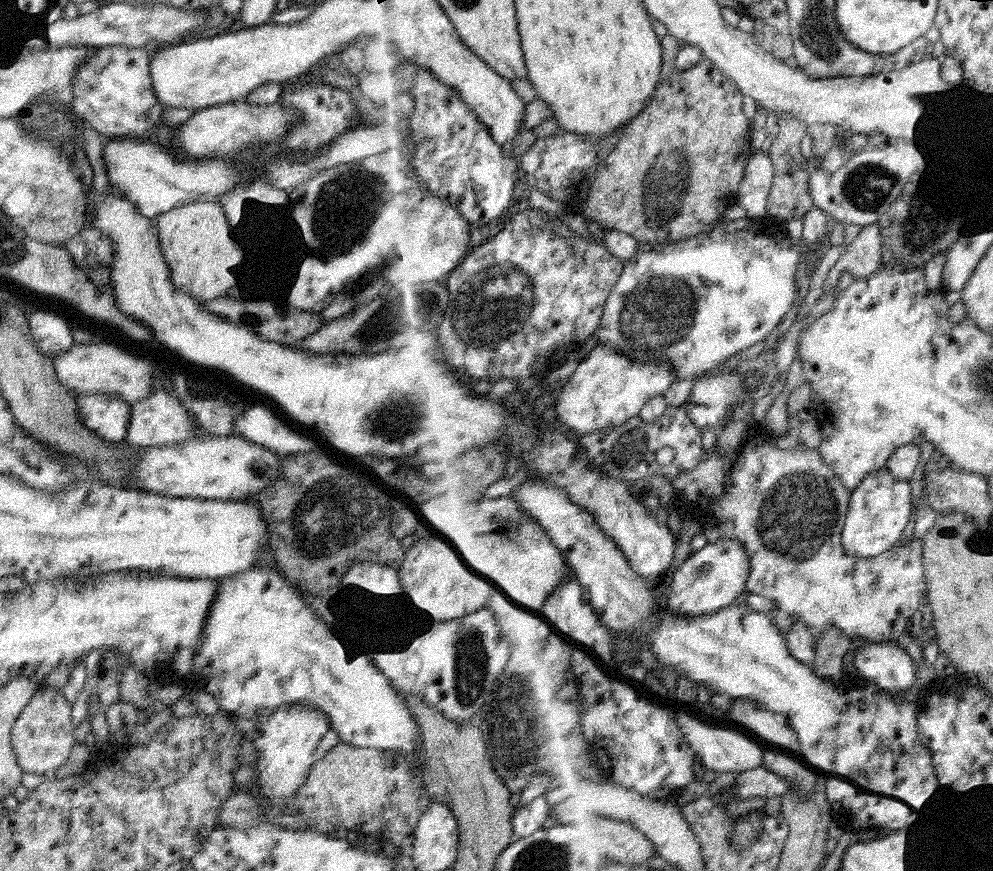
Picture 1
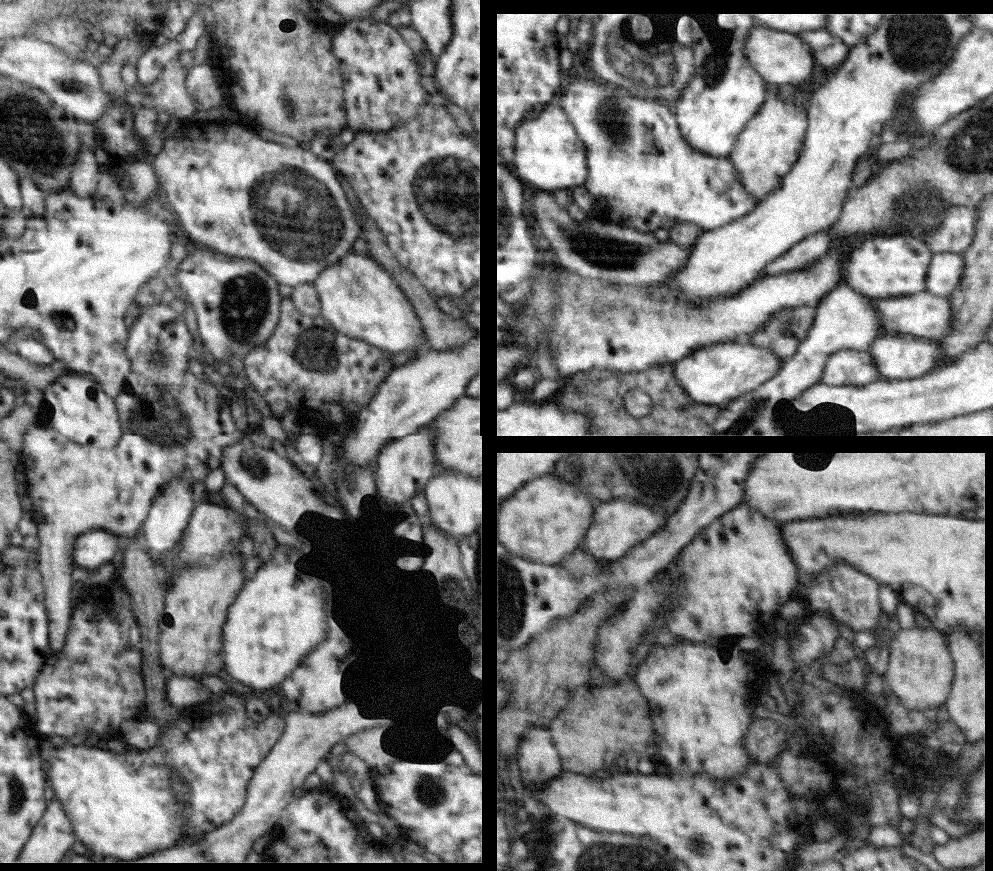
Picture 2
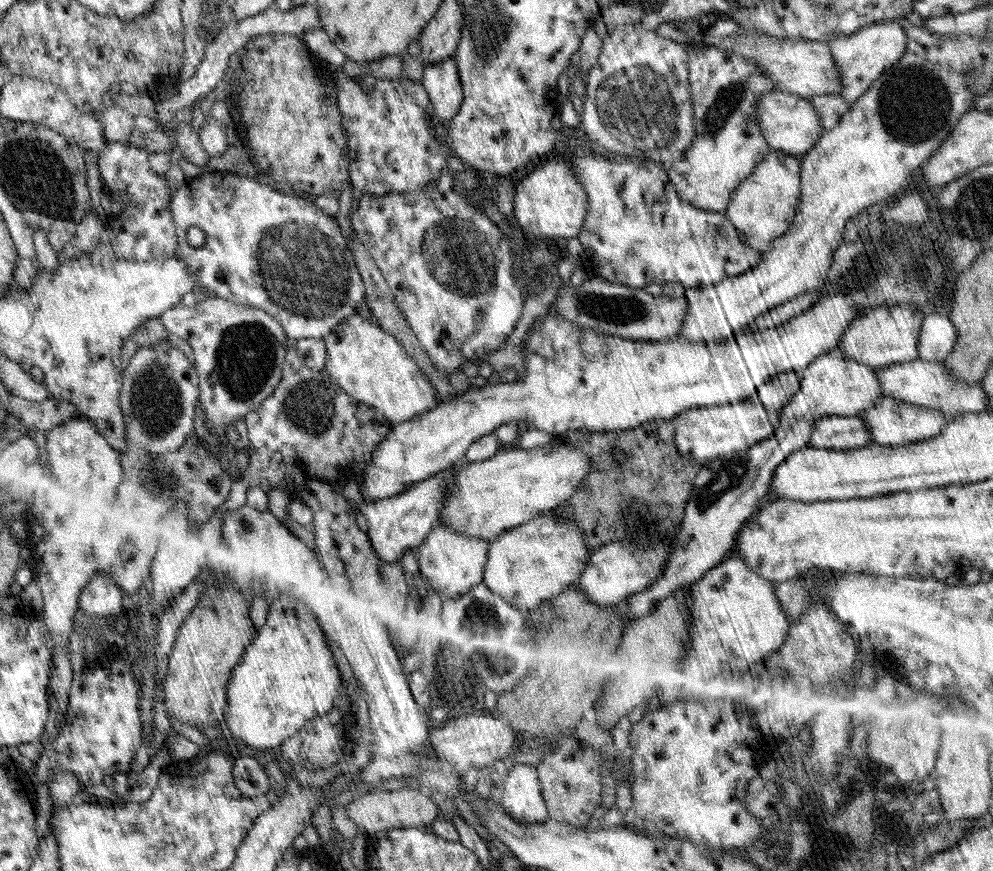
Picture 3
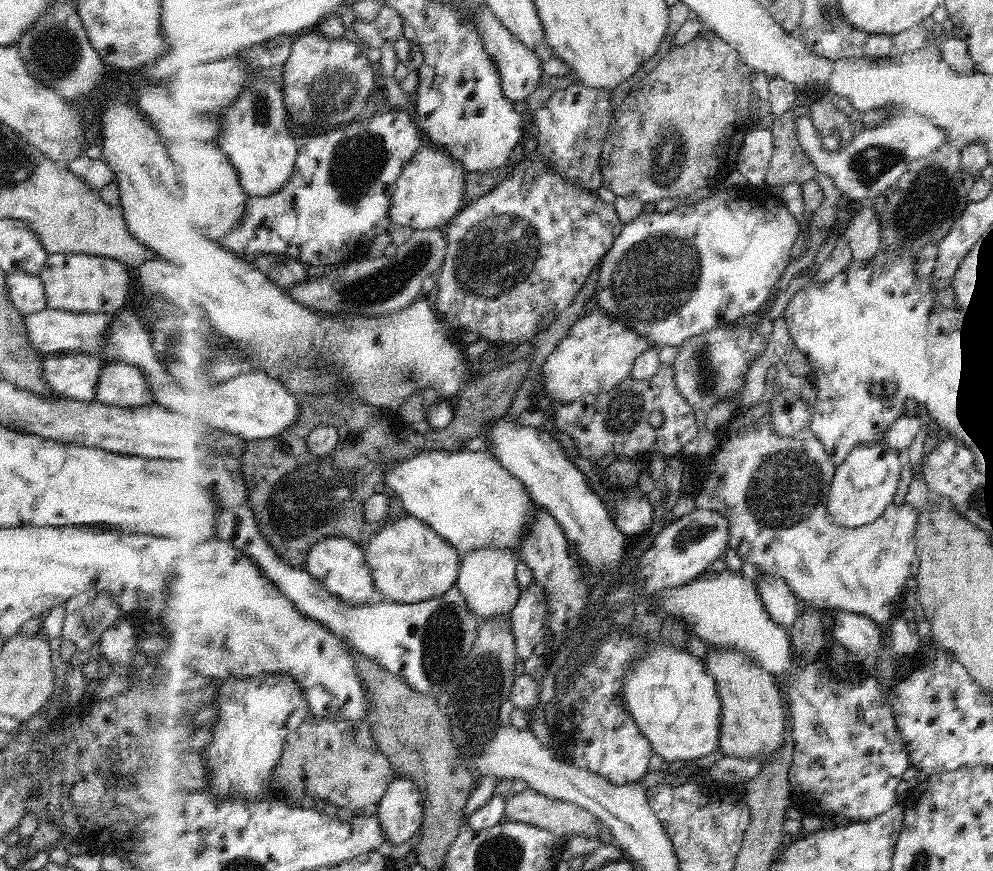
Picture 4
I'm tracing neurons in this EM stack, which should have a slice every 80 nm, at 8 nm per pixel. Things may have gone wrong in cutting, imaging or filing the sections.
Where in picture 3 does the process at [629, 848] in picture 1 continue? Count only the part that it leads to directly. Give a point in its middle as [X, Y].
[380, 811]

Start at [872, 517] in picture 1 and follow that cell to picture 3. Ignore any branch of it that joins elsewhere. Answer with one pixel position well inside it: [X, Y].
[85, 463]

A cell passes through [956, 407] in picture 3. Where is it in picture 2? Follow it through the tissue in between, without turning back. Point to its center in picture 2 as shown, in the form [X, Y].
[924, 314]

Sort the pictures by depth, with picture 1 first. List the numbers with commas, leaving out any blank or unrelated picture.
1, 4, 2, 3

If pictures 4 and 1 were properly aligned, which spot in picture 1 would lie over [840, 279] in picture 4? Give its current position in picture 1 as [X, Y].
[842, 305]

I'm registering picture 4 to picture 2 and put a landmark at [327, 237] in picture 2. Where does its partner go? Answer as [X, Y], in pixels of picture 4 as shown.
[622, 300]

